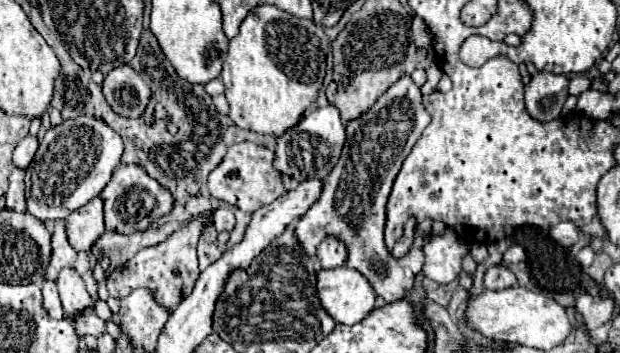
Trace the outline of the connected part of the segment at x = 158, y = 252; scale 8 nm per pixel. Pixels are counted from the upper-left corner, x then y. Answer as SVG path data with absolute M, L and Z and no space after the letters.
M214 210L202 212L196 220L184 224L182 228L178 228L164 242L160 242L156 246L142 248L122 268L110 272L110 276L108 276L110 296L122 298L122 296L128 296L134 288L152 288L152 290L156 290L158 302L168 306L170 310L174 310L192 292L194 282L196 282L196 278L200 274L198 258L196 258L196 244L198 244L198 238L200 238L202 230L212 222L212 212Z

